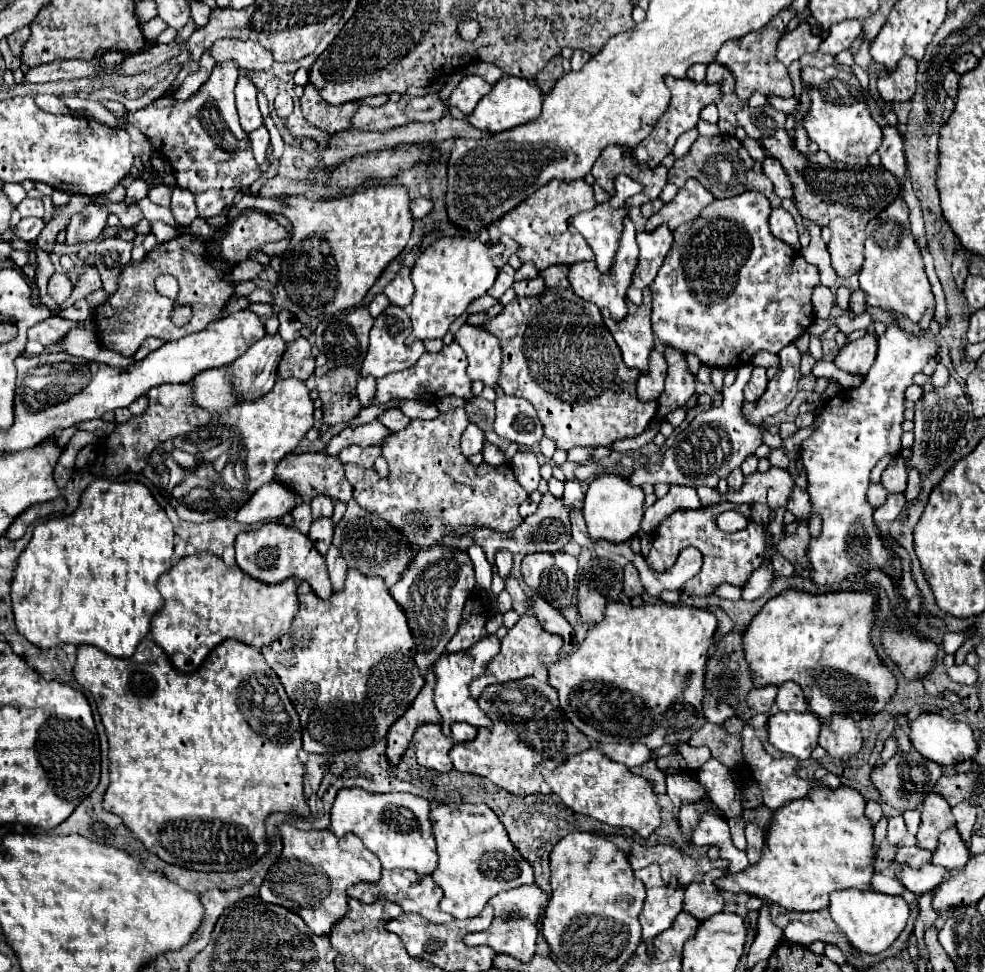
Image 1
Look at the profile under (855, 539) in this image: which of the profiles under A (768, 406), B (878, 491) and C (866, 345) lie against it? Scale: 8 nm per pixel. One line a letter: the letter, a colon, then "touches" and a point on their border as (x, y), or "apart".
A: apart
B: touches (867, 498)
C: touches (875, 358)

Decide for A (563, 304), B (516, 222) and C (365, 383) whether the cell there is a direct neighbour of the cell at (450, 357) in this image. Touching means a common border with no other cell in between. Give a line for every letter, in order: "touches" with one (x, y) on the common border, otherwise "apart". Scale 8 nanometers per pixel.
A: apart
B: apart
C: touches (375, 391)

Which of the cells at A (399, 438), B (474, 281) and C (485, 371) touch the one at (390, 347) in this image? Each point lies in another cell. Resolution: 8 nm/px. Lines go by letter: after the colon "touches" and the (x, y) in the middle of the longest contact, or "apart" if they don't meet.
A: apart
B: touches (411, 327)
C: apart

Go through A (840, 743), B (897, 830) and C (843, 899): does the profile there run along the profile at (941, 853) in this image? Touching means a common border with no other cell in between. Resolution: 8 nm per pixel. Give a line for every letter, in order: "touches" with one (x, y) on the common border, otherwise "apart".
A: apart
B: apart
C: apart

